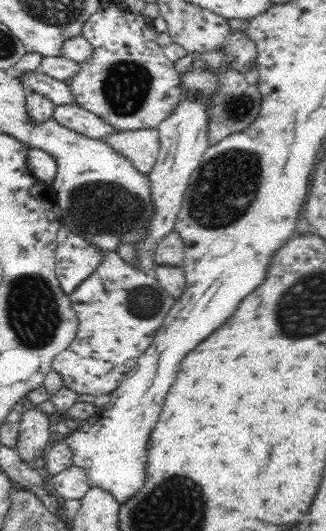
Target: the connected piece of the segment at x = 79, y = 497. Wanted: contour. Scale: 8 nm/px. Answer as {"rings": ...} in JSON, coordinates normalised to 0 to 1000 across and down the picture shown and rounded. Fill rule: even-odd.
{"rings":[[[221,876],[166,898],[144,900],[150,921],[190,944],[252,944],[288,913],[255,881]]]}

